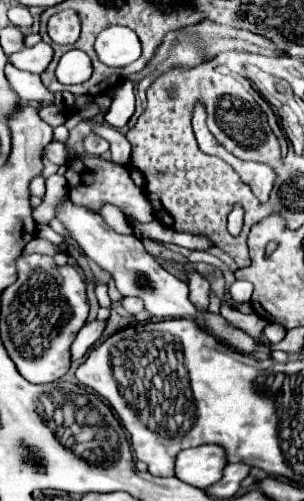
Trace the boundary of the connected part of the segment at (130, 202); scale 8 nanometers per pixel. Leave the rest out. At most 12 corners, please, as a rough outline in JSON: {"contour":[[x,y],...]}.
{"contour":[[81,156],[65,178],[75,204],[105,202],[139,222],[153,220],[129,168]]}

